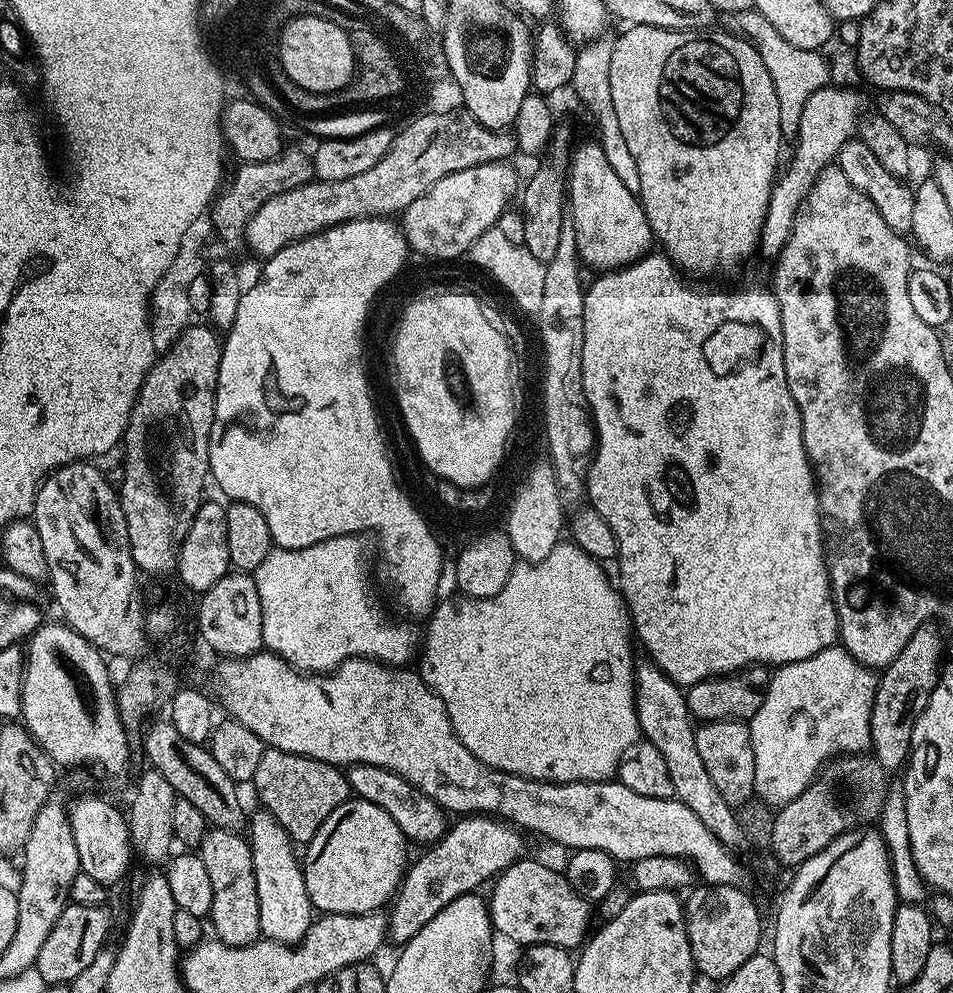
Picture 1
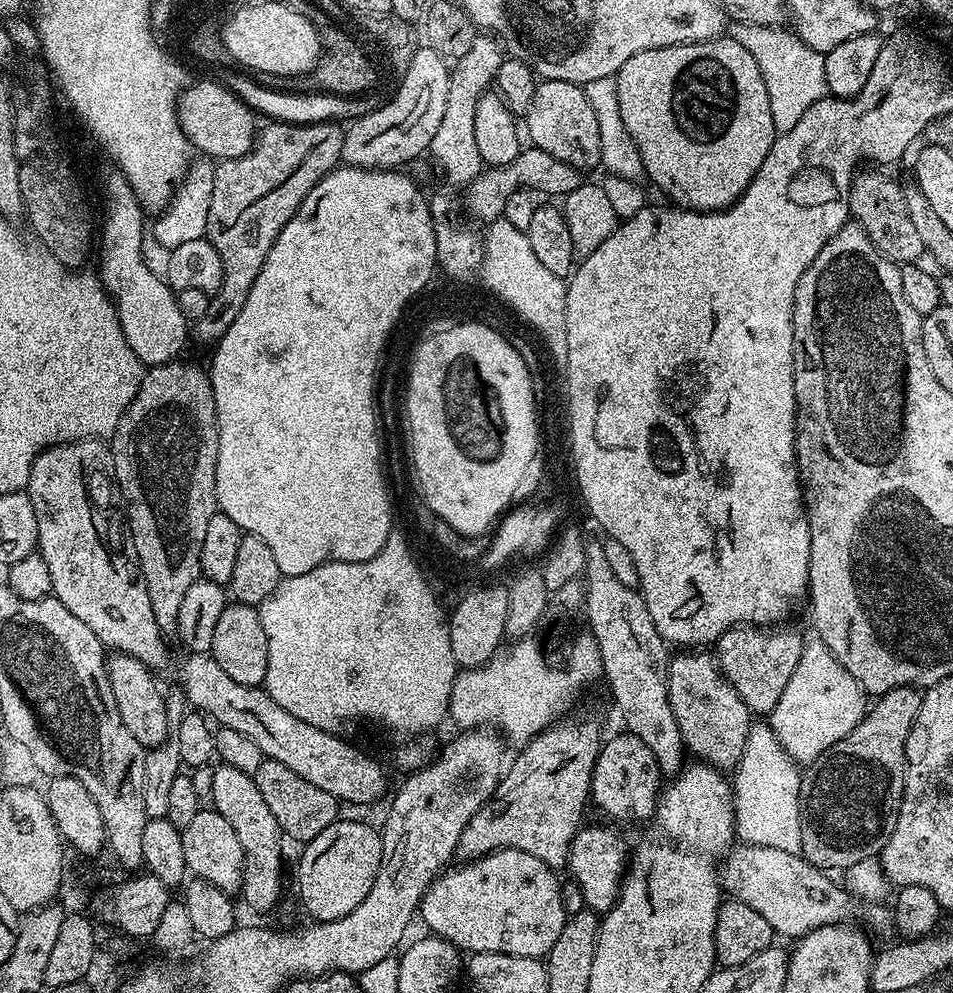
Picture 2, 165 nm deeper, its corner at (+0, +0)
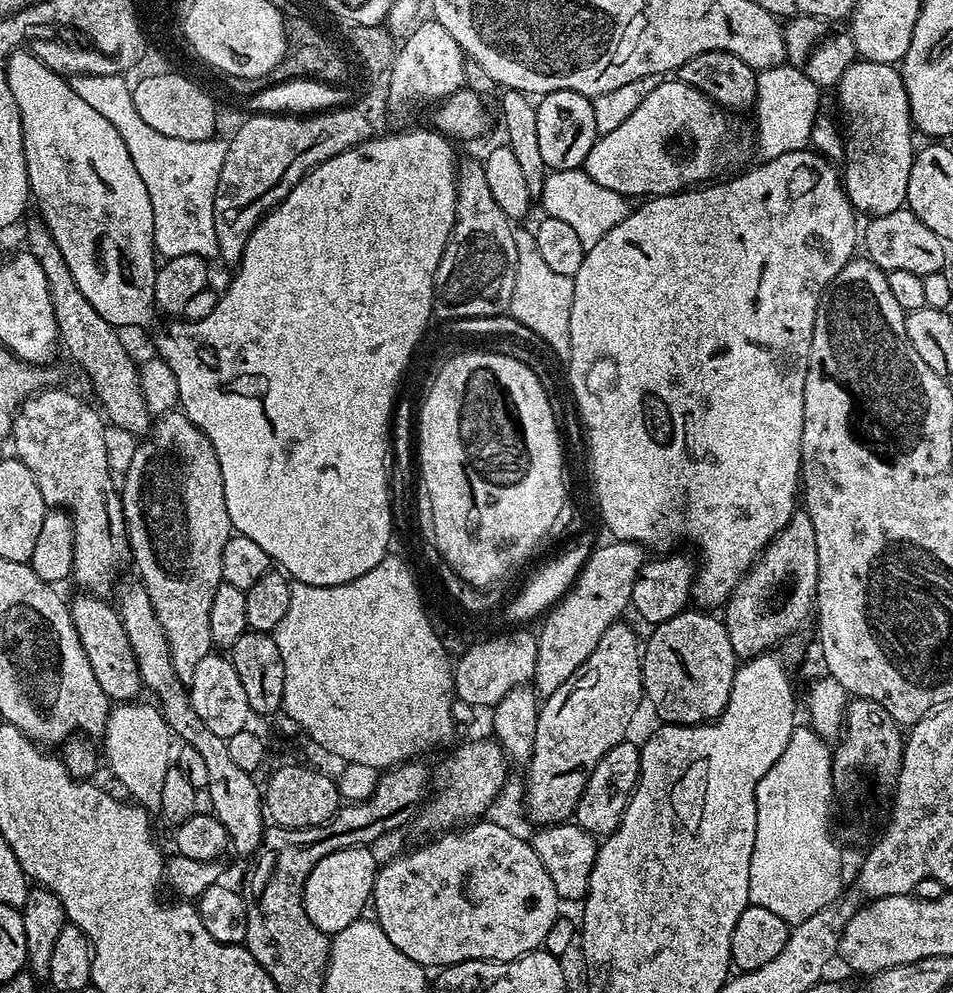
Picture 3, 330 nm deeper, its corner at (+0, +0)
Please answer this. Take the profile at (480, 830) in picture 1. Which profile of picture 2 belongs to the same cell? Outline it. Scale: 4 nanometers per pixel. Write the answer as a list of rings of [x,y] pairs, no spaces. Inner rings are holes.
[[[568,714],[557,720],[517,751],[520,753],[517,754],[516,761],[512,765],[509,763],[501,775],[500,787],[496,789],[495,796],[482,810],[478,810],[478,814],[474,814],[474,818],[470,818],[470,822],[466,822],[466,830],[462,830],[456,847],[456,856],[461,861],[477,860],[478,857],[489,856],[501,848],[513,848],[534,854],[534,858],[546,862],[546,866],[553,870],[567,869],[572,839],[582,827],[580,819],[584,816],[584,807],[589,807],[590,804],[592,771],[602,743],[600,724],[594,717],[572,715]]]

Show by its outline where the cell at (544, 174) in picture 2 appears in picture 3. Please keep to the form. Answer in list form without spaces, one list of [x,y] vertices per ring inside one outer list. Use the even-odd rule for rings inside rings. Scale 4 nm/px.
[[[665,78],[660,86],[655,87],[642,99],[638,108],[624,122],[608,133],[597,135],[590,154],[586,154],[584,159],[583,172],[599,186],[614,190],[625,198],[669,196],[693,186],[703,185],[715,177],[712,175],[719,168],[727,166],[728,159],[736,148],[735,142],[732,141],[732,124],[728,121],[728,116],[729,113],[725,109],[694,86],[679,78]]]

